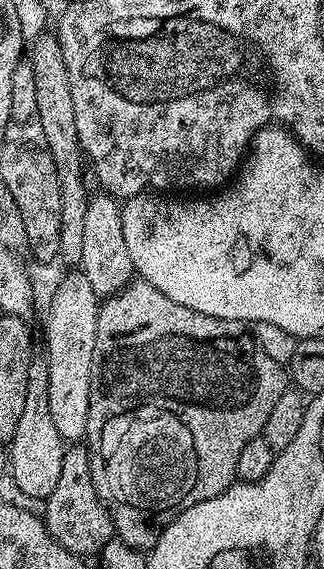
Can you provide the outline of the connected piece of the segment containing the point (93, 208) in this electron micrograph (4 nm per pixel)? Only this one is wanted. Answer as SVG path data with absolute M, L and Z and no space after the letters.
M106 193L91 195L89 209L85 212L85 229L83 231L81 261L78 266L81 274L89 281L93 293L100 297L118 295L135 275L133 257L125 246L125 229L121 229L121 203L118 198Z

